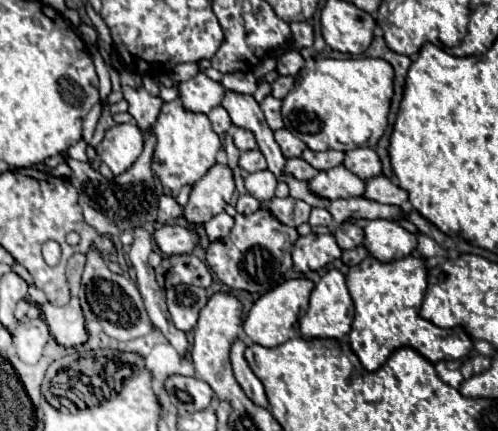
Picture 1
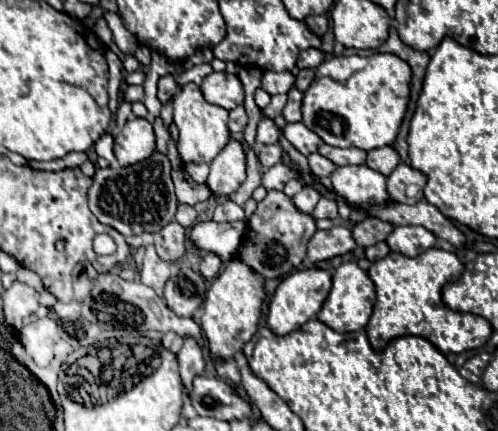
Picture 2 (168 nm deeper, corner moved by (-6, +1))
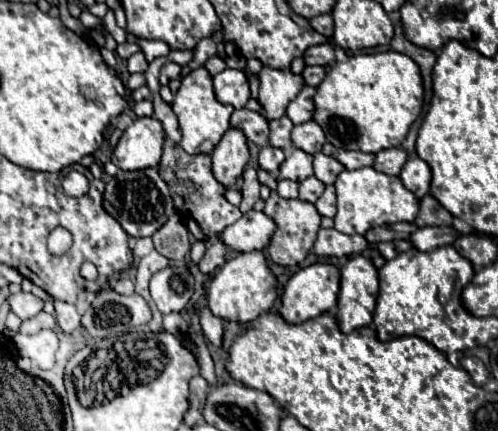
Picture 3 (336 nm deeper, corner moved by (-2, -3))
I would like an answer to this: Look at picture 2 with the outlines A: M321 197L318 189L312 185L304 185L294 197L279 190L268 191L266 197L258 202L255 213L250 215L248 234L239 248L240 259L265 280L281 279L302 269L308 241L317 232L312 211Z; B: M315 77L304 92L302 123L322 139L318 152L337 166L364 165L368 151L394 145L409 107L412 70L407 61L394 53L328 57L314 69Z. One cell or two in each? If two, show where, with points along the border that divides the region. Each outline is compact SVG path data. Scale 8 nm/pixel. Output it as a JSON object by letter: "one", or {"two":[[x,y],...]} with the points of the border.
{"A":{"two":[[292,197],[292,202],[302,212],[311,214]]},"B":{"two":[[322,142],[341,147],[356,146],[363,148],[367,152]]}}

